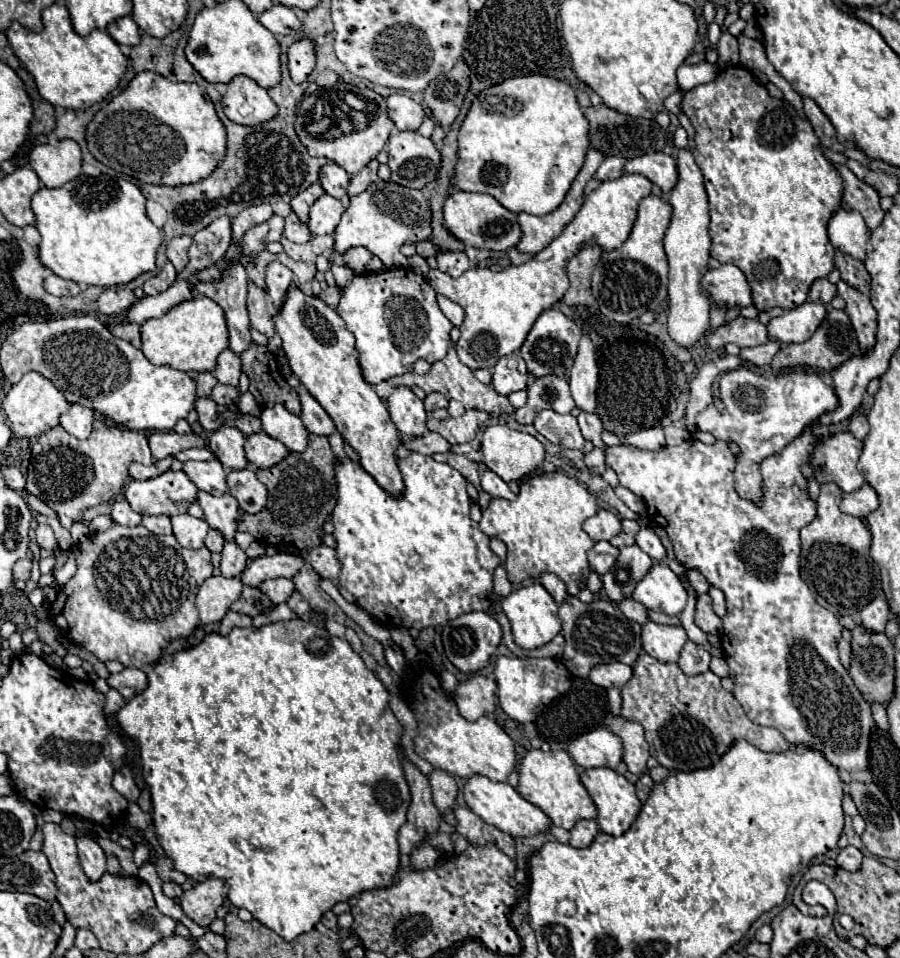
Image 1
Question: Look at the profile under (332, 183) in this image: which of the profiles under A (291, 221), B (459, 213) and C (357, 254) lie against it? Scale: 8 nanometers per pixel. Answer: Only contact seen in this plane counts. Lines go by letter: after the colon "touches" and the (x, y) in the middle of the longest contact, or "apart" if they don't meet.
A: apart
B: apart
C: apart

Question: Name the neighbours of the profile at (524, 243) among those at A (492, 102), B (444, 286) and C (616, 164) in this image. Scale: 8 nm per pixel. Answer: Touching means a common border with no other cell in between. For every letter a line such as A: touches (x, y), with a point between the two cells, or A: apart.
A: touches (564, 195)
B: touches (562, 229)
C: touches (598, 166)

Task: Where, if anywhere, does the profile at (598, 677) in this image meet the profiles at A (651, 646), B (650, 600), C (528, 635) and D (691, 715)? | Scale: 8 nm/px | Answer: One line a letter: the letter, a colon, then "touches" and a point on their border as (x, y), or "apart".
A: apart
B: apart
C: apart
D: touches (628, 679)

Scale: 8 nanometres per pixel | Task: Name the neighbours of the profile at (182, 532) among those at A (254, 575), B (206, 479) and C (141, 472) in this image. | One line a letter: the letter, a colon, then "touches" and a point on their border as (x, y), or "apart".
A: apart
B: apart
C: apart

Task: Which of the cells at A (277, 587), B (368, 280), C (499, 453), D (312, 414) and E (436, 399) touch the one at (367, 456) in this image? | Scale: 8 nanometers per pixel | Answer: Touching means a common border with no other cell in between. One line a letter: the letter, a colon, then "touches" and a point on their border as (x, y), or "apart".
A: apart
B: touches (354, 347)
C: apart
D: touches (320, 406)
E: apart

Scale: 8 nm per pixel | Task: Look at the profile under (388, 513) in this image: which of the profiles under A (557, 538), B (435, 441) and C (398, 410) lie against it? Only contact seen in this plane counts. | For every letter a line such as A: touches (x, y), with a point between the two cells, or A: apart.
A: touches (483, 532)
B: touches (422, 453)
C: apart

